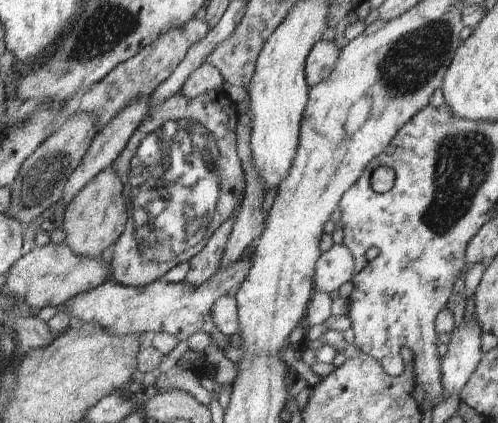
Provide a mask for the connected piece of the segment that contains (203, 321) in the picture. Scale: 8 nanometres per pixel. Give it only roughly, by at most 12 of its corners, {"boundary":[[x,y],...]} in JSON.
{"boundary":[[251,248],[199,286],[108,282],[61,312],[113,336],[215,338],[215,300],[234,297]]}

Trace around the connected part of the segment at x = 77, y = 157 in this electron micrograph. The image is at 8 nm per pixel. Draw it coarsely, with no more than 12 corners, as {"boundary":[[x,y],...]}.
{"boundary":[[71,116],[13,182],[6,215],[23,226],[63,198],[97,137]]}

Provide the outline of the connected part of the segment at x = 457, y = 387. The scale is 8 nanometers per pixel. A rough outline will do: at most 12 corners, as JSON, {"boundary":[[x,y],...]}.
{"boundary":[[463,319],[439,364],[443,400],[459,398],[482,356],[481,328]]}

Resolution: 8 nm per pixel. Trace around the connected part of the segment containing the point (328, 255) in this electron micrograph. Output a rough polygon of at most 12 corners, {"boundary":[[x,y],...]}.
{"boundary":[[333,245],[315,262],[312,287],[329,294],[351,281],[353,258]]}

